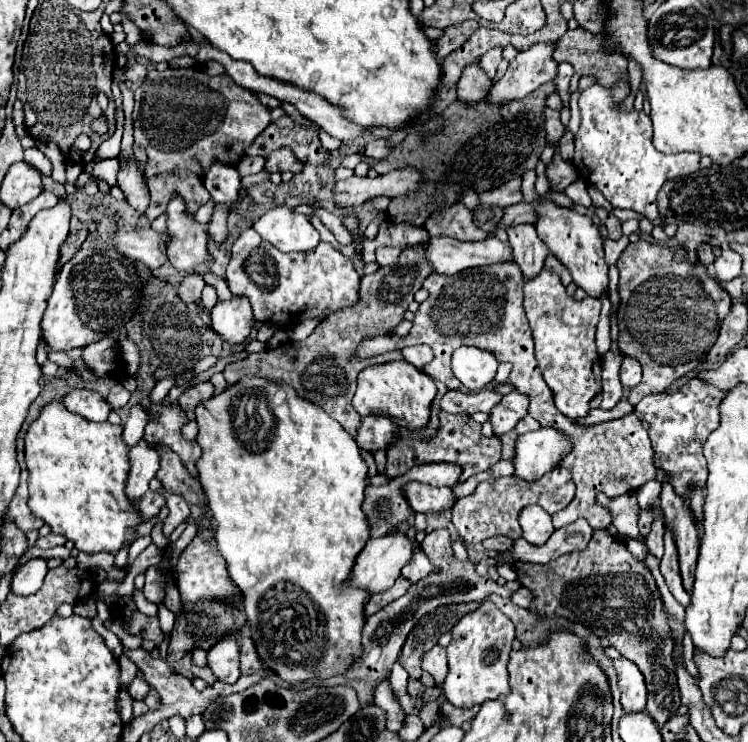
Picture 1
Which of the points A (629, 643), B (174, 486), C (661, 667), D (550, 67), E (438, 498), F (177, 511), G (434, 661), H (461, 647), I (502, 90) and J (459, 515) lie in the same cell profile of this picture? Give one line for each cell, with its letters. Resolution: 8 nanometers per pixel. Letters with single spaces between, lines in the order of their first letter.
A C
B
D I
E
F
G
H
J

